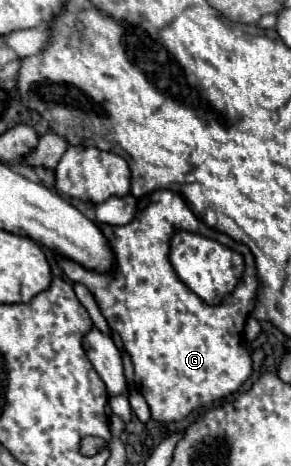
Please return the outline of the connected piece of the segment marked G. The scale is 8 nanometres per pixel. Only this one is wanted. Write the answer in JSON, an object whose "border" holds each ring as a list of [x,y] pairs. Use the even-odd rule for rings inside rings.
{"border":[[[169,189],[153,191],[141,197],[131,223],[121,227],[99,223],[99,227],[115,255],[115,267],[111,273],[85,269],[83,265],[65,257],[55,259],[71,281],[83,283],[93,293],[109,327],[121,335],[133,361],[135,387],[145,397],[151,409],[151,419],[163,425],[177,423],[183,421],[191,411],[237,393],[253,371],[251,355],[243,347],[245,323],[241,323],[249,317],[257,301],[255,295],[259,277],[253,253],[241,243],[235,245],[235,241],[225,233],[207,227],[193,215],[183,197]],[[177,229],[187,229],[193,233],[199,231],[205,237],[223,239],[227,247],[243,253],[243,283],[239,283],[233,295],[225,297],[221,305],[205,305],[203,299],[191,293],[191,289],[187,289],[175,275],[167,255],[169,237]]]}

